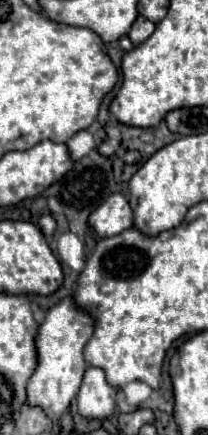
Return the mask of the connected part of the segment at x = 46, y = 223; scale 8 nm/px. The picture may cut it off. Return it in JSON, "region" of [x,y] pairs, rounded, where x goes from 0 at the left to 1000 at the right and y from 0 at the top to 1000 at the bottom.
{"region":[[[221,490],[221,494],[202,494],[202,499],[192,499],[183,517],[192,517],[202,536],[240,549],[240,545],[250,545],[250,536],[260,536],[260,526],[269,526],[269,508],[260,508],[260,499],[250,499],[240,490]]]}

